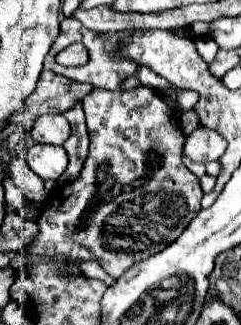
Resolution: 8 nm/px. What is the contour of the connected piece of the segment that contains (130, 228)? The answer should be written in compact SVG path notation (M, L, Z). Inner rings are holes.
M65 17L61 21L61 33L47 53L45 69L95 87L83 99L91 143L79 179L71 185L57 187L45 201L39 217L39 235L29 251L83 261L95 259L109 275L119 279L129 267L163 251L181 235L201 211L203 191L199 179L181 161L179 147L185 135L179 121L171 121L167 101L159 93L153 93L153 89L121 89L121 83L138 66L125 57L121 59L117 53L109 55L105 51L109 35L85 29L77 19ZM55 55L61 65L55 61Z

